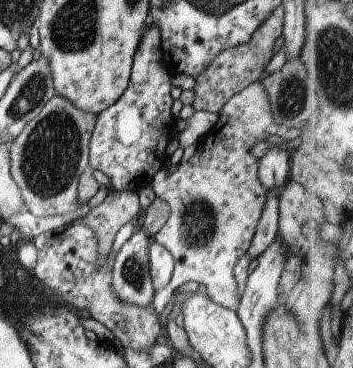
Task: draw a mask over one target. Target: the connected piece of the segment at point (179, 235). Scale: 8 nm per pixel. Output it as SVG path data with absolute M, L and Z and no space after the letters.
M260 82L251 83L240 93L233 95L232 99L229 99L224 105L219 112L218 121L204 136L204 139L197 144L196 153L190 157L189 161L177 164L178 169L171 175L167 175L164 183L156 181L154 177L151 187L156 197L168 203L171 213L160 231L151 238L163 245L173 255L175 261L170 283L162 289L155 290L151 303L154 311L162 319L170 308L174 291L188 281L196 281L201 284L203 292L214 303L230 310L238 310L239 287L233 269L251 246L267 194L259 180L259 158L251 151L254 147L260 146L262 141L266 141L263 139L276 133L283 133L283 131L274 121L267 91Z

